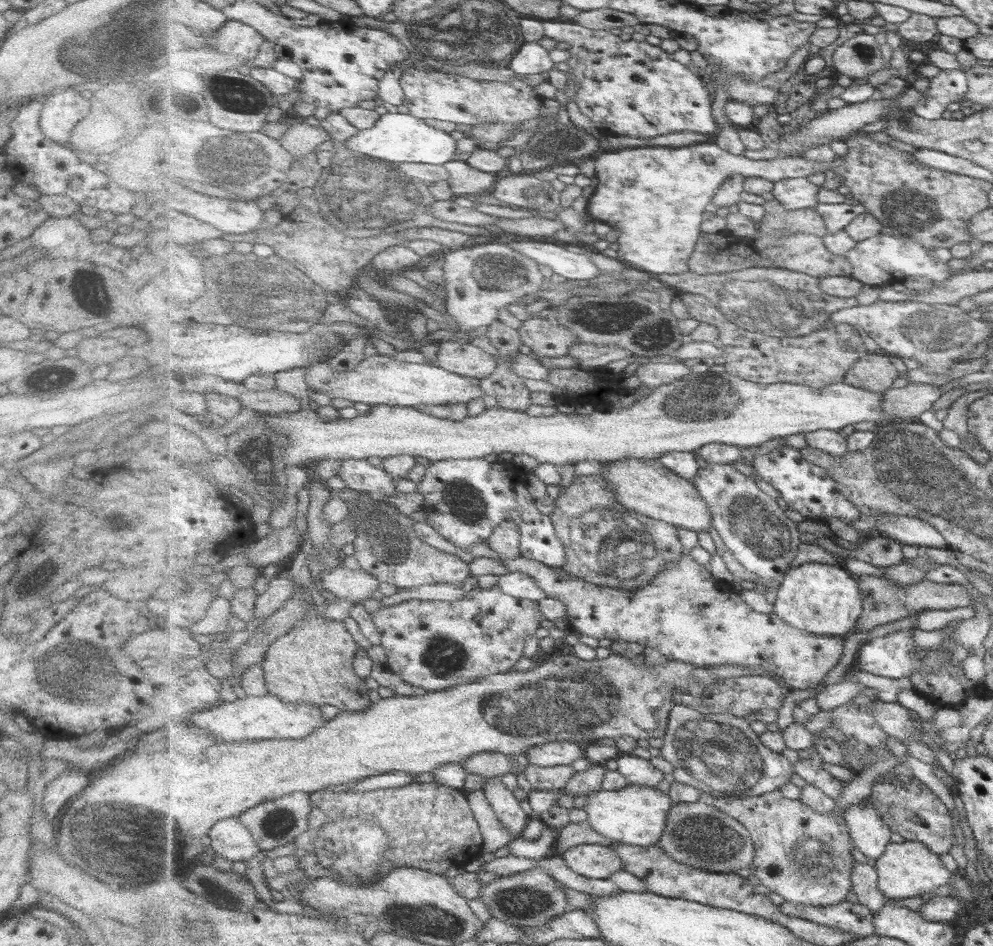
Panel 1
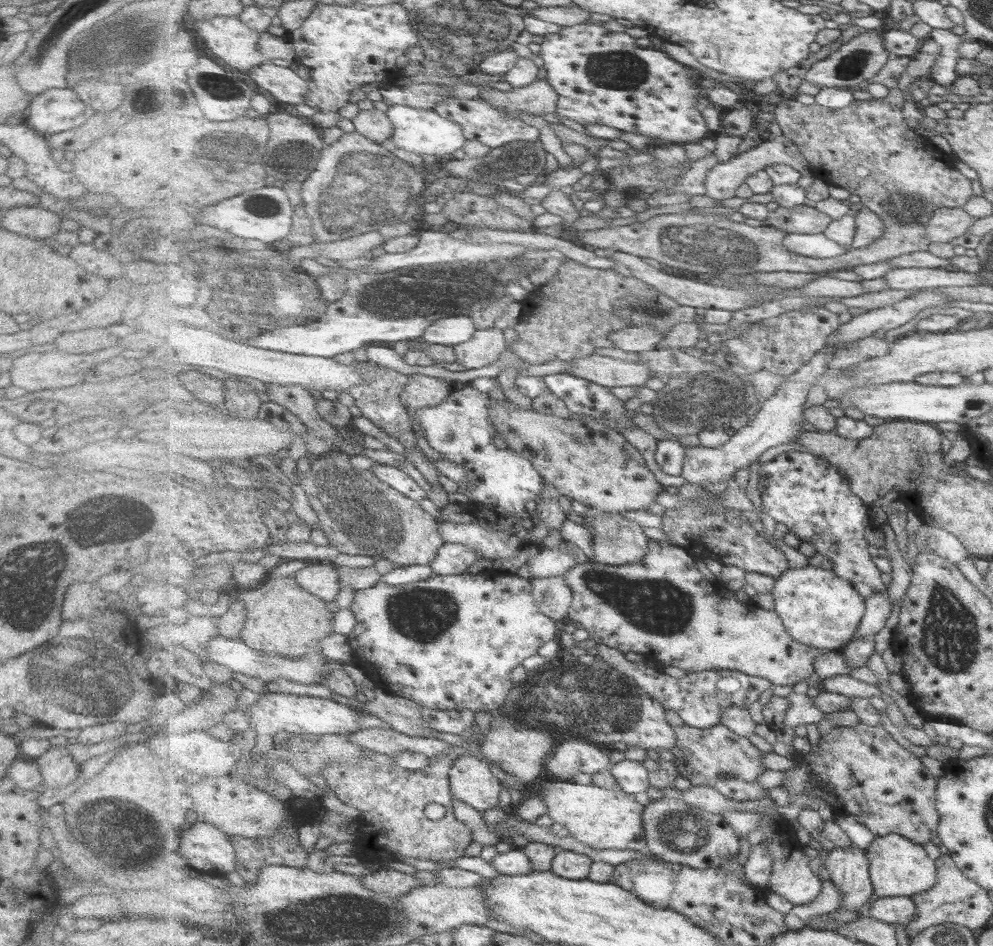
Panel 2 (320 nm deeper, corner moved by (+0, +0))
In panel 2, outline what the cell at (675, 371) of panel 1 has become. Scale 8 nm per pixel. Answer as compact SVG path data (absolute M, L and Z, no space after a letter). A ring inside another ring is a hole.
M590 355L569 361L569 372L607 386L644 386L650 380L651 370L641 362L626 362L604 355Z

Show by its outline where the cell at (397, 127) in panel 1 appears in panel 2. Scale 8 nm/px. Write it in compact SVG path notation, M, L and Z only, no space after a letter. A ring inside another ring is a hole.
M390 104L387 113L397 128L391 143L398 146L398 148L402 148L402 150L420 155L432 155L440 159L451 157L454 152L458 152L460 149L464 150L468 143L469 138L465 135L463 126L451 118L444 118L444 116L437 113L435 108L423 109L401 104Z

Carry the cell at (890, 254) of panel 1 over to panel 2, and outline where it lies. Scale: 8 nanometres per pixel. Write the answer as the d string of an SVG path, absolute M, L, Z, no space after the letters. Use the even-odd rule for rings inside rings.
M825 233L821 234L794 234L786 238L786 248L804 256L837 257L850 251L847 246L831 240Z

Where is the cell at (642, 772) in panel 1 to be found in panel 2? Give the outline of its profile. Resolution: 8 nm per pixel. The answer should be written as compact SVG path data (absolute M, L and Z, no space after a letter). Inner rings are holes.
M626 759L613 765L612 773L618 780L621 789L628 794L640 794L652 788L650 786L650 772L640 762L632 762Z

